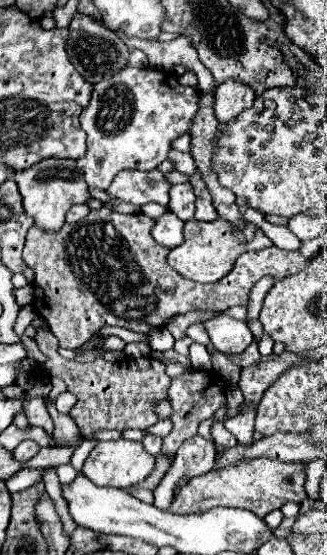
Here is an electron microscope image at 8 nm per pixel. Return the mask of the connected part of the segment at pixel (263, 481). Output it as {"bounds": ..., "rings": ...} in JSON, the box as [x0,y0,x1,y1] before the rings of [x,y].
{"bounds":[170,458,306,518],"rings":[[[252,458],[252,462],[236,462],[228,468],[210,470],[202,476],[194,476],[174,498],[170,510],[172,512],[204,512],[216,506],[228,508],[244,508],[252,510],[258,518],[264,518],[272,510],[282,508],[286,502],[302,504],[306,500],[306,464],[286,464],[276,462],[272,458]]]}

